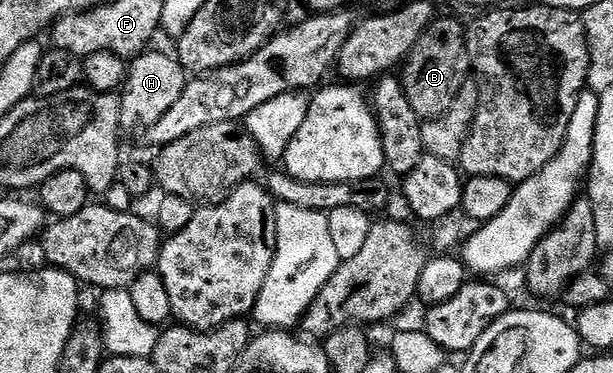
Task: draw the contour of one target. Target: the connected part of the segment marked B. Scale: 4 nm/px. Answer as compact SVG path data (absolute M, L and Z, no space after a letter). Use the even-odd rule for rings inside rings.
M436 16L401 66L404 93L421 122L437 119L453 107L453 99L457 99L463 86L468 84L472 69L464 22L459 22L455 17Z

